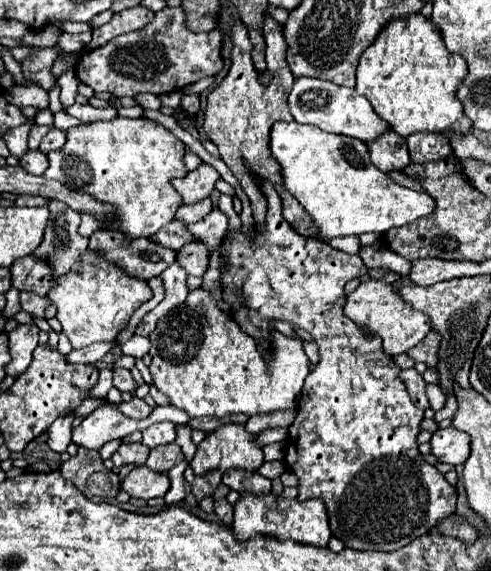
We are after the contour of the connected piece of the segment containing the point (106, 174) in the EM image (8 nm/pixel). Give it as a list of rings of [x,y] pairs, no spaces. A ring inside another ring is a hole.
[[[118,116],[116,120],[110,120],[110,122],[98,120],[92,124],[80,124],[80,126],[70,128],[66,144],[60,150],[54,150],[48,154],[50,166],[44,172],[44,176],[64,182],[64,186],[68,186],[70,190],[90,194],[94,200],[98,200],[102,204],[110,204],[114,208],[114,222],[110,222],[110,224],[98,222],[92,214],[82,212],[78,228],[80,236],[92,236],[96,230],[108,228],[108,230],[116,230],[116,232],[124,234],[126,240],[136,240],[142,236],[150,238],[164,224],[168,224],[174,218],[176,210],[180,208],[180,196],[170,186],[170,180],[186,174],[182,156],[184,156],[184,144],[172,132],[168,132],[162,124],[148,120],[148,118],[132,120],[132,118]]]

